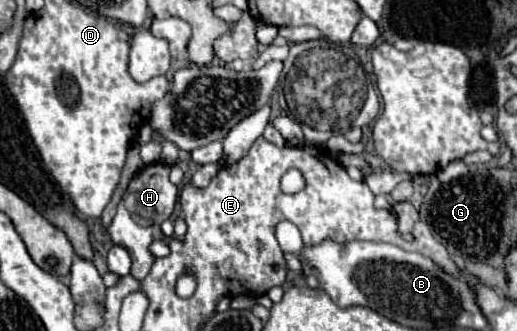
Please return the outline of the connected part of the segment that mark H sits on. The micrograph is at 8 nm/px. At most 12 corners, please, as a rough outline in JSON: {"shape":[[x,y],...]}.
{"shape":[[171,165],[143,167],[129,183],[109,225],[113,243],[133,259],[143,281],[155,263],[179,187]]}

